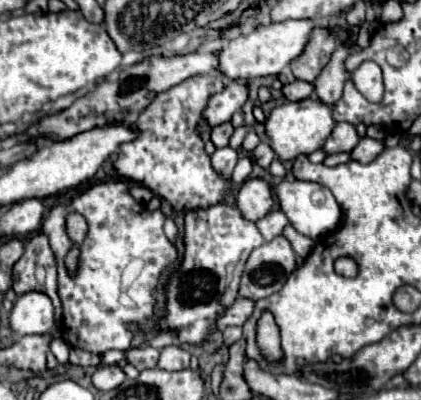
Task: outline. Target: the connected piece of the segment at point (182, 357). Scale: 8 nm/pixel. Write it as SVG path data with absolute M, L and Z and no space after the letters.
M167 346L167 348L161 350L159 368L175 372L175 370L181 370L181 368L189 368L189 360L191 360L189 352L181 350L179 346Z

